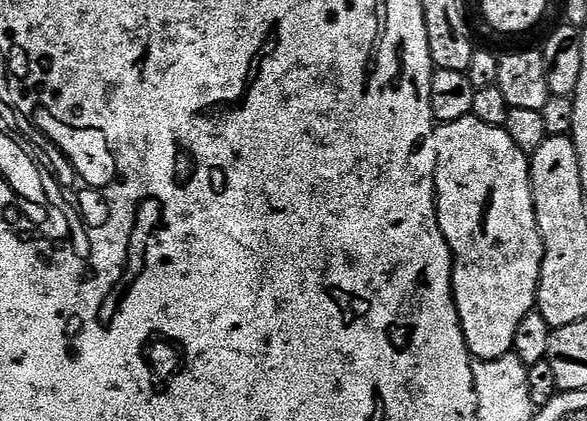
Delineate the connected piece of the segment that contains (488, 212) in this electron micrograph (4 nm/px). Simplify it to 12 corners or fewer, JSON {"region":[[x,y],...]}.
{"region":[[435,128],[437,217],[469,355],[503,358],[545,253],[530,157]]}

